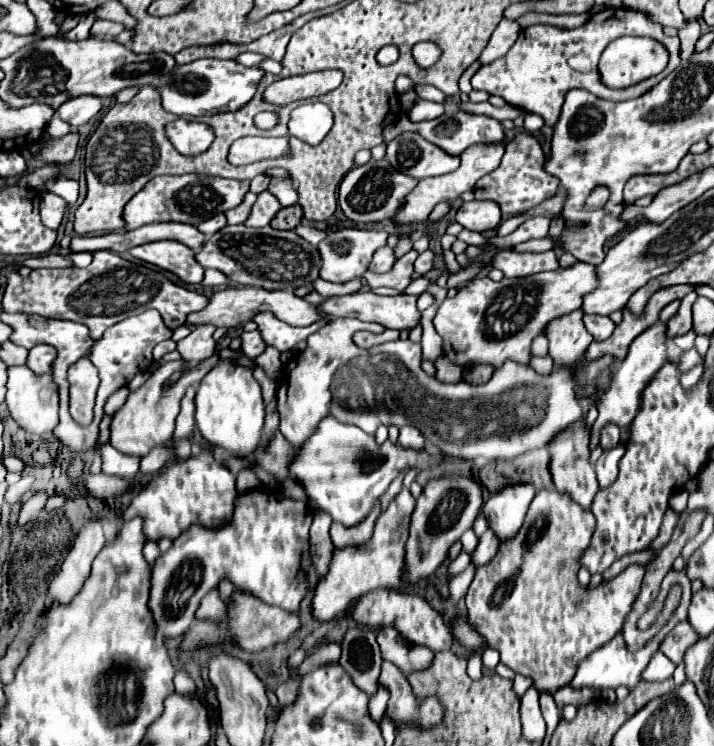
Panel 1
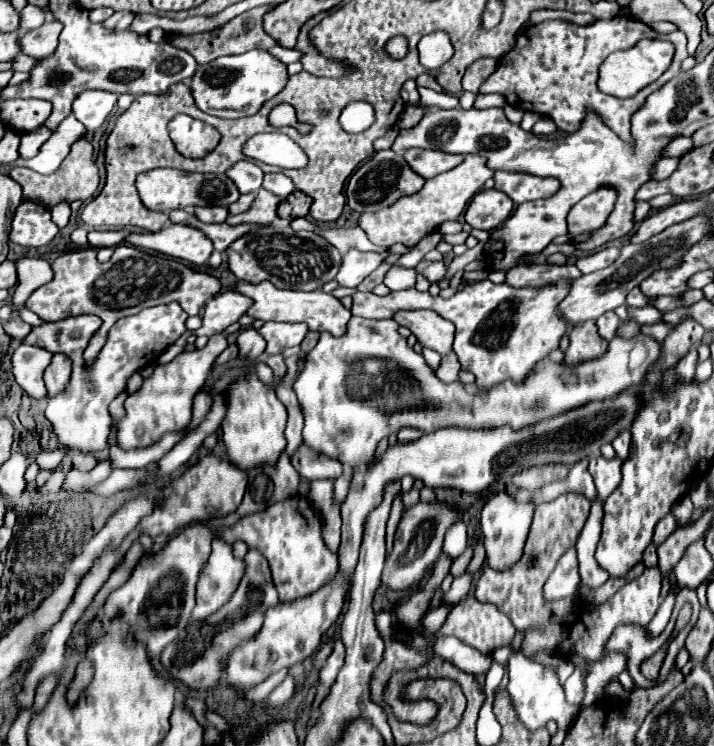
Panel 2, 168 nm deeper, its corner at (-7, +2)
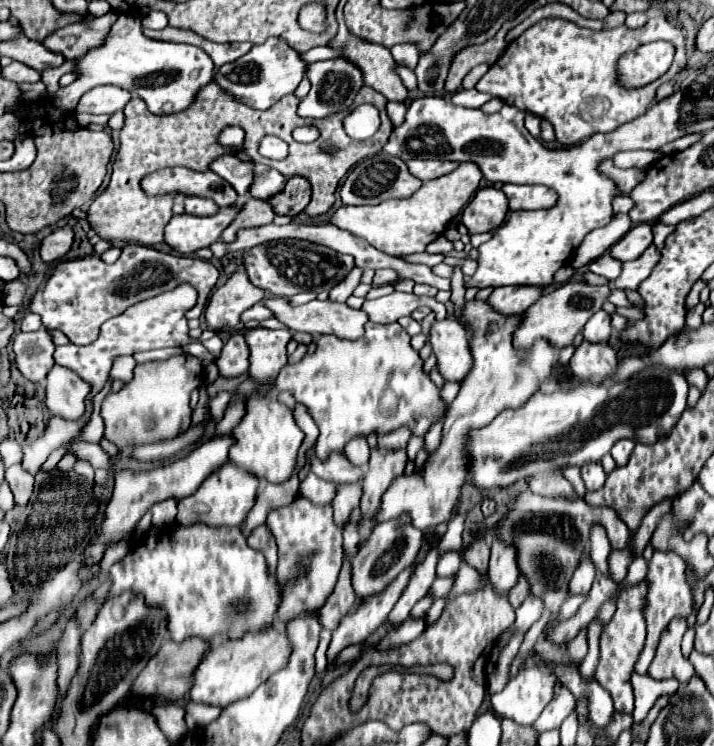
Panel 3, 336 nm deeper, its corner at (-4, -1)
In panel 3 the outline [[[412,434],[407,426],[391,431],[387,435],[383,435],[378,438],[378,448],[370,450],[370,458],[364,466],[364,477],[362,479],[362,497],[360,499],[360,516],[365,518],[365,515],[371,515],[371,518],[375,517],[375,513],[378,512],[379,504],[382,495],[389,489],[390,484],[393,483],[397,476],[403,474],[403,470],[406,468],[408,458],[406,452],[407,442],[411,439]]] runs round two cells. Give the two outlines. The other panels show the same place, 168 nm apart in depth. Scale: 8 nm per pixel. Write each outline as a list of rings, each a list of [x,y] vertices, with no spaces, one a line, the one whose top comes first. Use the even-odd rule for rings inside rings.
[[[407,426],[391,431],[387,435],[378,438],[378,448],[380,450],[396,451],[406,449],[407,442],[411,439],[412,434]]]
[[[375,448],[370,450],[370,458],[364,466],[362,479],[362,497],[360,499],[360,516],[375,517],[378,512],[382,495],[389,489],[397,476],[403,474],[408,458],[406,449],[387,451]]]

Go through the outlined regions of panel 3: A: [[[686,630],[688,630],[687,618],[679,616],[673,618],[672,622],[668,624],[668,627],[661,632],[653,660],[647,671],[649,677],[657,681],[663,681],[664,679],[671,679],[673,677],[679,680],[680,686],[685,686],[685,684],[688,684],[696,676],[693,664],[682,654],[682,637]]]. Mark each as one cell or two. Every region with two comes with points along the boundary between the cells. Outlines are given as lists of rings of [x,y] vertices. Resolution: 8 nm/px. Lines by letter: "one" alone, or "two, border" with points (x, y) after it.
A: one

